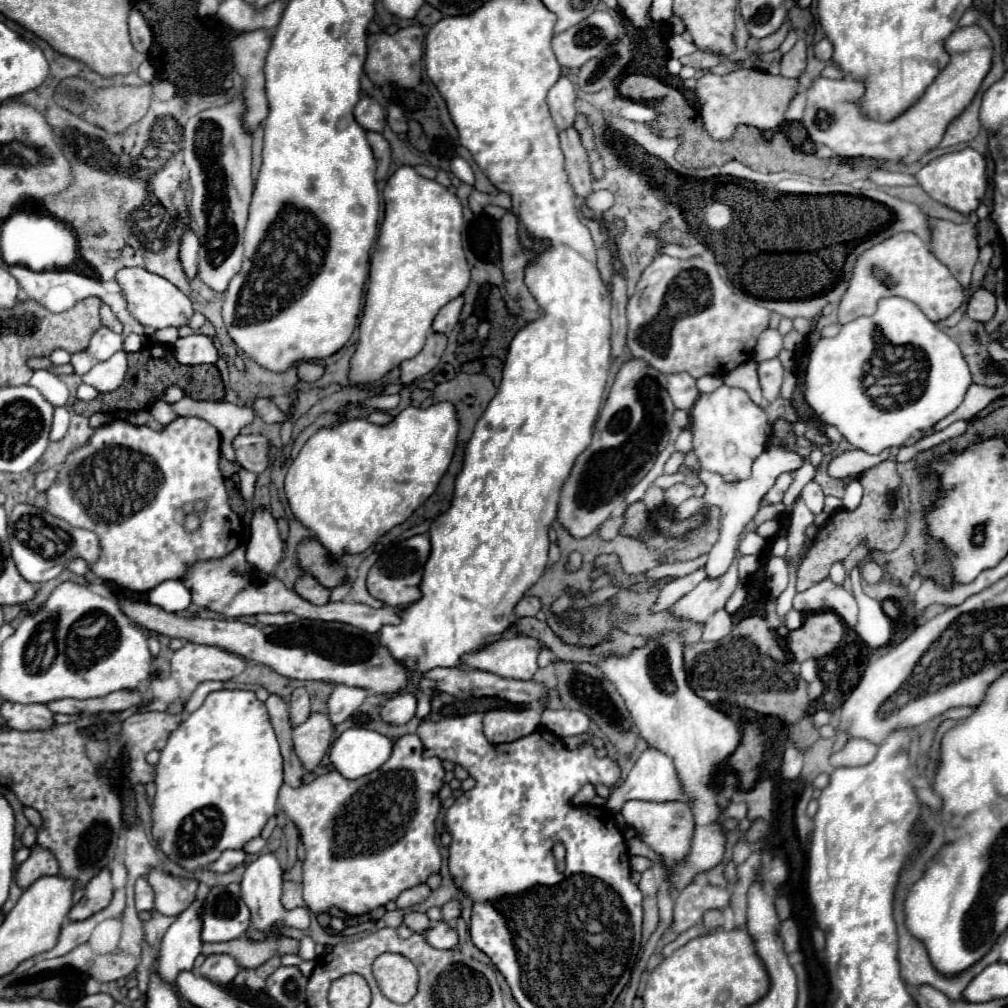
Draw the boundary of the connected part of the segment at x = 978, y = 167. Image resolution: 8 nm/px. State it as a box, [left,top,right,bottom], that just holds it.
[915,148,987,216]

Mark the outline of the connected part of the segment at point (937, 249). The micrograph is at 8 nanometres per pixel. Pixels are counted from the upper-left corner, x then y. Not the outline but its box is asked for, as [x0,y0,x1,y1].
[929,214,979,286]

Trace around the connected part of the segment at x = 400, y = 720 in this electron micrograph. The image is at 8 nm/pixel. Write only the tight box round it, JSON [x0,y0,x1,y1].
[381,690,417,724]

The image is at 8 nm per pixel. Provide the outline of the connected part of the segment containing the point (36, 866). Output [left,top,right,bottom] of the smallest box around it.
[17,844,59,888]

